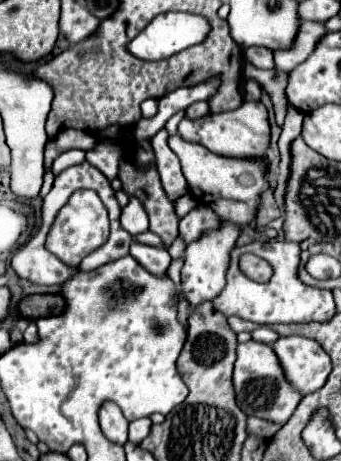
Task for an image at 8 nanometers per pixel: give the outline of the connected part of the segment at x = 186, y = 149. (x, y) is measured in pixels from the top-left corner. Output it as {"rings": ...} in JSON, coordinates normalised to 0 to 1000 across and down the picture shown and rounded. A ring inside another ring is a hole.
{"rings":[[[528,291],[499,295],[493,317],[522,334],[540,386],[551,390],[551,416],[587,434],[592,443],[622,443],[639,430],[710,434],[733,443],[762,443],[768,416],[786,408],[786,351],[780,347],[739,347],[739,343],[669,343],[616,330],[610,321],[540,304]]]}

